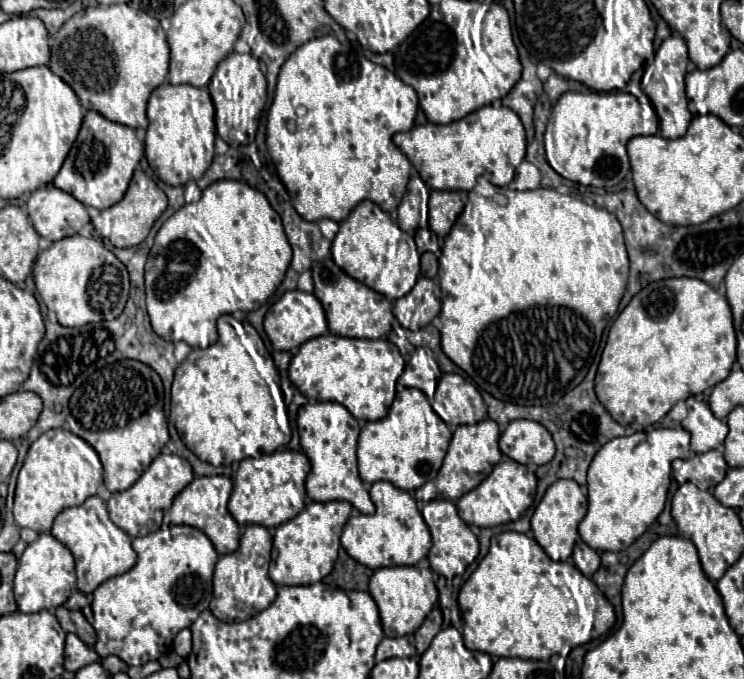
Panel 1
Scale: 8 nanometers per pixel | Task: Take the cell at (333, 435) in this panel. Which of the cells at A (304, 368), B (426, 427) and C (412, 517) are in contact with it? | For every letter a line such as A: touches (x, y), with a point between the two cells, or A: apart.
A: touches (337, 403)
B: touches (356, 458)
C: touches (371, 501)

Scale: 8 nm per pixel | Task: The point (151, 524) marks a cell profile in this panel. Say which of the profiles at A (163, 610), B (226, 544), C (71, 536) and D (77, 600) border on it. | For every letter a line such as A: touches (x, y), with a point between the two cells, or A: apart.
A: touches (144, 535)
B: touches (173, 500)
C: touches (115, 523)
D: apart

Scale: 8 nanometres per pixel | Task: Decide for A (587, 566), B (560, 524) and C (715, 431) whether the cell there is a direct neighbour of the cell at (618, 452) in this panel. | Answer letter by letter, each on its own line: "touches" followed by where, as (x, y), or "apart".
A: touches (589, 545)
B: touches (584, 515)
C: touches (690, 437)

